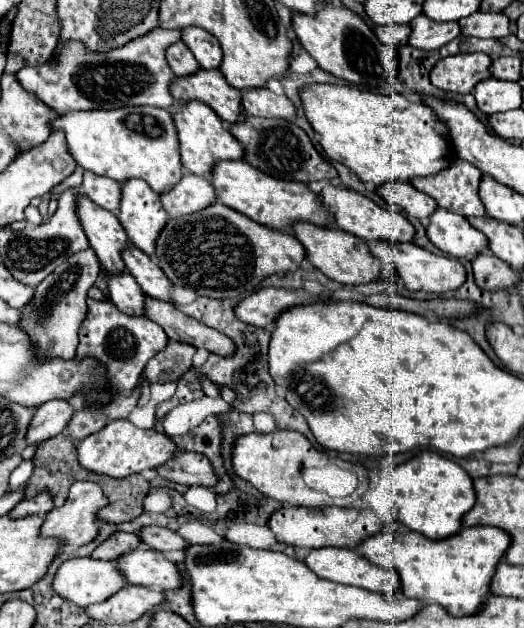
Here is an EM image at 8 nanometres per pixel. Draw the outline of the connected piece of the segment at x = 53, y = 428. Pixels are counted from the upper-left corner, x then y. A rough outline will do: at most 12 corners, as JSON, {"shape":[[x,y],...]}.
{"shape":[[58,399],[40,405],[26,445],[62,433],[76,409]]}

